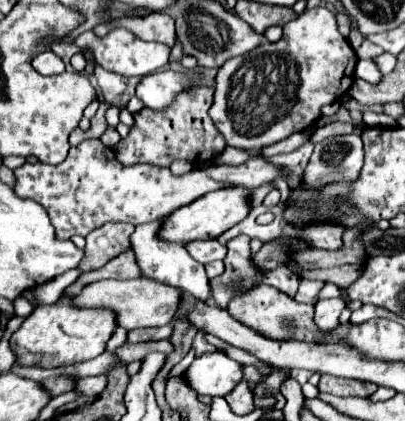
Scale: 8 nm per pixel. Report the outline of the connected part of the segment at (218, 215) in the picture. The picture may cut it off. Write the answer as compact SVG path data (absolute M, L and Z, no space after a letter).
M225 188L217 192L209 192L201 196L199 200L191 202L189 206L177 208L173 214L169 214L161 224L159 238L165 238L165 242L177 242L177 244L189 244L195 240L213 240L219 238L225 230L235 226L239 220L243 220L249 214L249 190L245 188Z

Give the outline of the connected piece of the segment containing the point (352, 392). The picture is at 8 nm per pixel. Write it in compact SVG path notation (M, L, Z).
M323 374L319 380L319 392L329 392L337 396L357 396L357 398L369 398L377 390L377 384L363 382L363 380L351 380L351 378L335 378L329 374Z

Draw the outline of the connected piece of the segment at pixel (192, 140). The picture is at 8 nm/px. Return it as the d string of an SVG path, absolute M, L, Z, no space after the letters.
M195 86L189 92L181 92L171 106L165 110L149 110L143 108L133 114L135 124L127 138L119 140L113 148L115 158L125 164L155 164L155 166L171 166L175 160L187 160L191 164L211 162L225 150L225 140L215 130L213 120L209 118L209 108L213 104L213 88L209 86Z

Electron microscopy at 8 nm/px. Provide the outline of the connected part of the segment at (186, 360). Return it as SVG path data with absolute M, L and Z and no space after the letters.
M191 348L187 355L183 358L183 360L181 360L181 362L176 364L172 368L171 372L169 373L169 378L182 374L195 358L196 358L195 351L193 348Z

